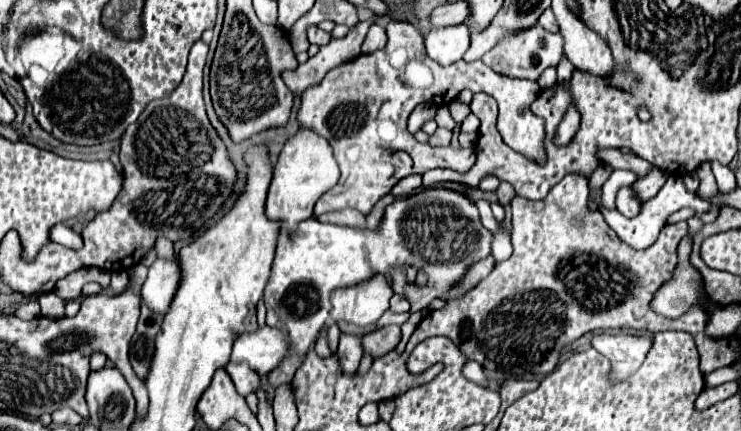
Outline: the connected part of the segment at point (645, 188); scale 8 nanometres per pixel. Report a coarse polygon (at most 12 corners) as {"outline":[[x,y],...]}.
{"outline":[[655,167],[631,185],[637,199],[657,195],[667,173]]}

